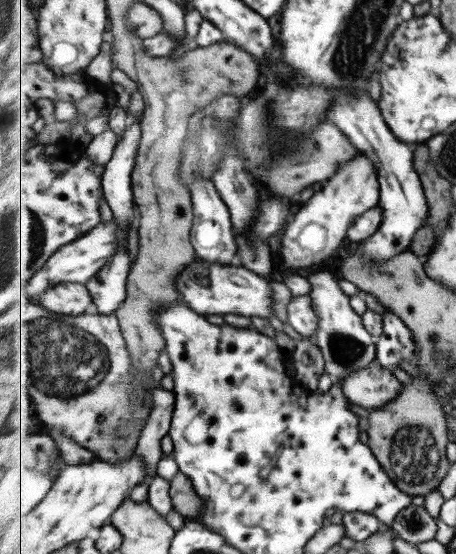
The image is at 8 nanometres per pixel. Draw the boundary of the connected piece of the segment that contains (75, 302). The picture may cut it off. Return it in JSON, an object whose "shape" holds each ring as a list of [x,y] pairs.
{"shape":[[[77,282],[50,285],[50,288],[39,296],[37,303],[52,313],[69,316],[84,316],[95,310],[89,287]]]}

